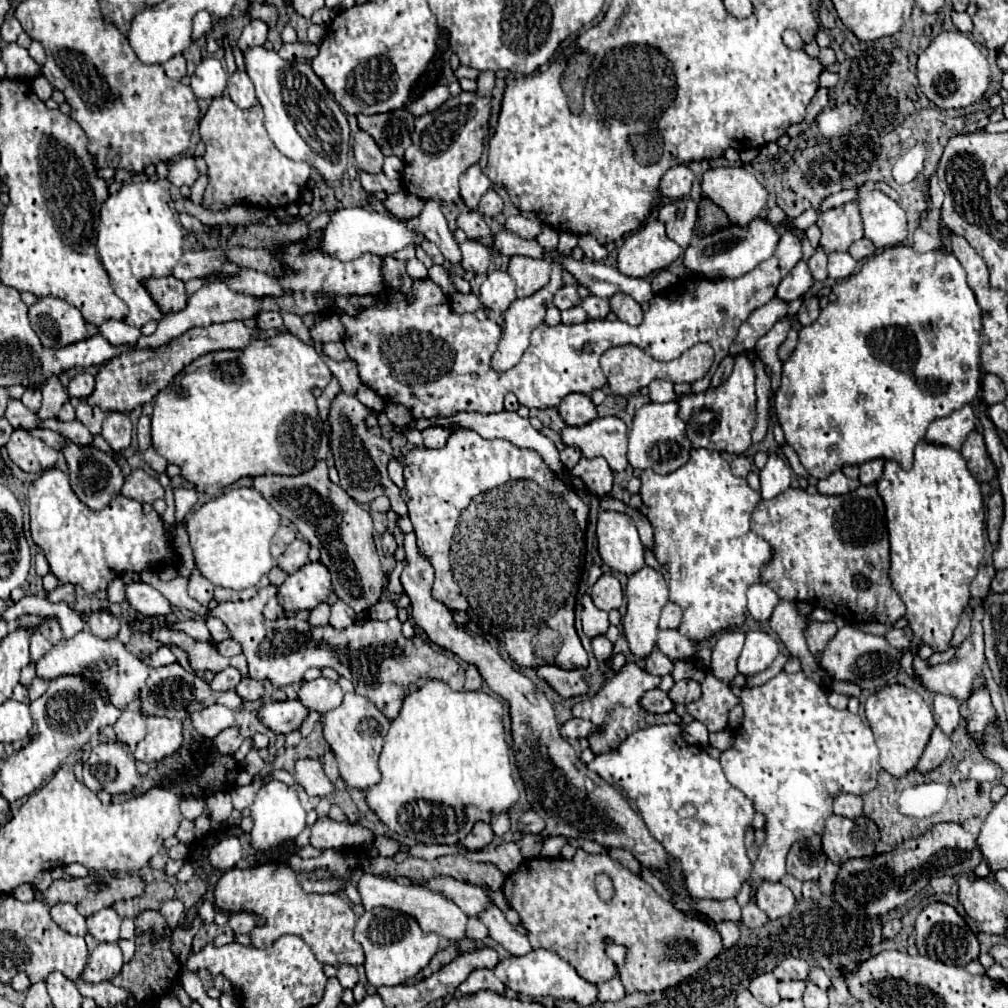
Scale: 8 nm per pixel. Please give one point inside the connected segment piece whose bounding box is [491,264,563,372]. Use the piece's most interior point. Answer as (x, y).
(524, 314)

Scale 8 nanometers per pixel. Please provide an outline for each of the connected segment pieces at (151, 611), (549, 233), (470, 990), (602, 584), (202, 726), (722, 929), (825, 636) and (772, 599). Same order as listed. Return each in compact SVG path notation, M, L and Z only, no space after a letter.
M131 582L125 586L127 602L143 616L167 616L171 614L171 604L157 592L153 586L145 582Z
M545 226L543 232L537 236L537 242L539 242L545 250L555 250L555 248L557 248L557 240L559 240L559 232L553 230L551 226Z
M475 970L471 972L471 976L459 986L461 994L475 994L479 990L491 990L491 992L497 992L497 994L505 994L505 984L495 978L495 974L491 970Z
M603 574L591 588L591 600L599 610L605 612L619 608L623 604L623 592L619 580L615 576Z
M211 704L199 712L193 712L191 722L199 734L205 738L215 738L225 728L235 726L235 714L223 704Z
M709 920L709 924L715 926L715 930L721 934L725 948L735 946L735 942L739 940L739 934L741 934L741 928L739 928L737 922L725 922L725 920L723 922L713 922L713 920Z
M833 620L831 622L807 622L807 630L803 630L803 634L807 634L807 646L817 662L819 662L819 654L827 648L827 642L837 634L837 630L839 628Z
M753 584L747 590L747 600L749 600L749 612L755 620L765 622L771 618L771 612L775 608L775 604L779 602L779 596L765 584Z

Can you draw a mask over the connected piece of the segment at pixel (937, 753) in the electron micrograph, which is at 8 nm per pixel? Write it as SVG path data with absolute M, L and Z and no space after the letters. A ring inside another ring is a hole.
M937 726L931 734L931 740L929 740L919 764L917 764L917 770L929 772L929 770L937 768L949 754L949 748L951 748L951 738L947 734L943 734L943 730L939 730L939 726Z

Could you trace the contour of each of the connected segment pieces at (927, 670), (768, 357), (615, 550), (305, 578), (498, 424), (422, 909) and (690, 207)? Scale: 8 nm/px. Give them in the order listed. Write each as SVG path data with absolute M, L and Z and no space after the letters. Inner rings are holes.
M975 606L973 610L973 620L971 620L971 636L963 642L963 646L959 646L957 654L949 660L949 662L943 662L943 664L929 664L925 658L919 658L915 656L913 658L913 670L915 670L915 676L921 680L921 684L933 692L933 694L949 694L949 696L955 696L959 698L961 702L965 702L971 694L971 682L973 678L979 674L983 662L985 662L984 654L984 632L981 625L983 619L983 606Z
M783 316L783 318L781 318L781 320L779 320L779 322L765 334L759 342L757 342L757 346L755 346L755 352L757 352L759 360L771 369L770 380L772 396L770 402L770 414L771 422L773 424L779 424L776 417L775 394L781 384L783 366L779 356L777 356L777 350L779 350L779 346L785 342L785 338L787 338L787 330L789 330L795 322L797 322L797 316Z
M603 510L597 518L597 540L603 562L621 574L631 576L643 562L643 544L635 520L629 514Z
M307 562L295 574L289 574L277 588L277 600L285 610L313 610L319 602L325 602L331 592L331 578L321 562Z
M503 410L503 412L497 412L497 414L477 414L477 412L459 412L459 414L455 414L455 416L449 416L449 418L433 418L433 420L413 420L409 426L415 426L415 428L419 428L419 430L423 430L423 428L427 428L427 426L435 426L435 424L439 424L439 426L461 426L461 428L469 428L469 430L475 430L477 434L481 434L483 438L503 438L503 440L509 440L511 444L515 444L515 446L519 446L519 448L533 448L533 450L537 450L541 456L543 456L543 460L551 466L551 470L561 478L561 480L565 480L565 476L563 476L563 470L565 470L565 466L561 464L561 460L559 460L559 452L557 452L557 448L555 448L555 444L553 444L553 440L551 438L547 438L547 436L543 436L539 430L535 430L533 426L531 426L531 422L529 422L529 418L521 418L517 412L507 412L507 410Z
M363 874L363 878L357 884L357 892L361 896L361 904L365 910L373 910L375 906L387 906L387 908L395 908L401 912L411 914L423 932L435 932L441 938L447 938L451 942L459 942L465 938L465 928L467 928L467 914L463 914L463 910L443 898L441 894L429 892L425 888L415 888L415 886L403 886L397 882L389 882L389 880L381 880L375 874Z
M691 198L673 200L659 210L659 220L665 224L667 236L685 250L697 222L697 204Z

